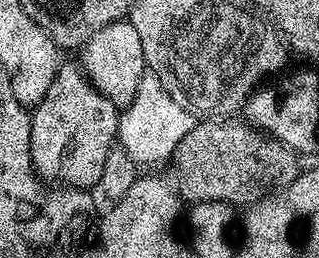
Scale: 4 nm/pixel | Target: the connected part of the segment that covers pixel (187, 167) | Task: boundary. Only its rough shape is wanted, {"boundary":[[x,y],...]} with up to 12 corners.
{"boundary":[[202,119],[172,164],[187,202],[249,206],[299,158],[242,119]]}

